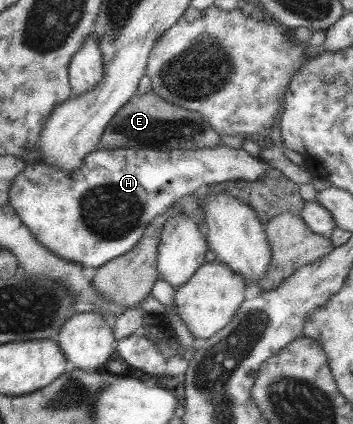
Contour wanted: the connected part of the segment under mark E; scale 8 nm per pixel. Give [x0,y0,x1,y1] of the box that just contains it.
[99,91,219,150]

